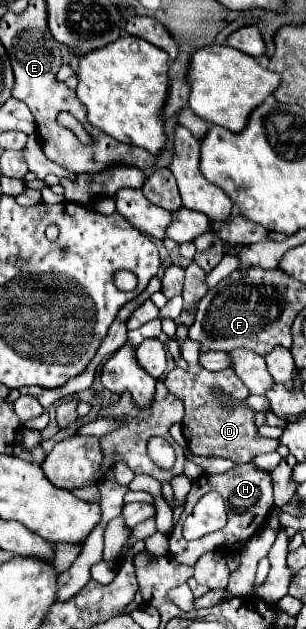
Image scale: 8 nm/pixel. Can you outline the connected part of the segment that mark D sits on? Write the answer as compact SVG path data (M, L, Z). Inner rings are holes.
M186 339L182 345L182 357L188 361L188 371L174 368L166 375L168 389L178 395L186 405L186 415L182 421L182 431L188 441L188 447L192 455L220 455L228 457L234 463L248 463L252 457L268 451L278 449L276 439L266 439L258 433L258 427L252 421L252 407L246 405L248 389L242 385L242 381L236 377L232 369L222 369L216 373L210 373L198 365L198 353L200 343ZM216 391L222 393L222 397L230 399L230 405L224 405L222 399L216 395Z

